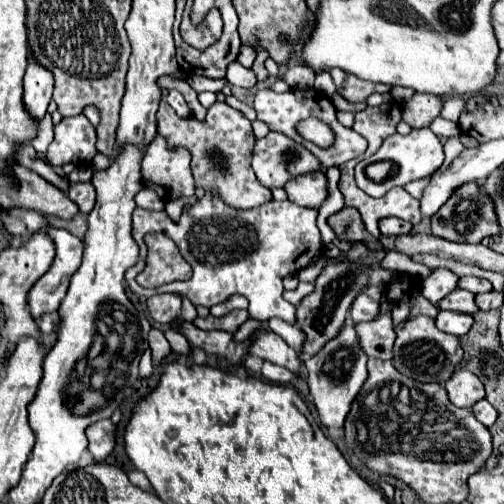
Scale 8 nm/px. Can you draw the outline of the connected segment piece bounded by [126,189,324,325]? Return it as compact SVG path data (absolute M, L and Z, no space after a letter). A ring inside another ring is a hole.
M214 189L206 191L206 195L190 209L182 211L178 223L174 223L166 211L136 207L132 213L132 237L140 247L140 255L134 271L132 267L126 271L128 287L132 293L144 297L162 293L160 289L140 287L136 283L136 275L146 265L148 251L144 245L144 235L150 231L164 231L176 245L180 245L182 257L186 257L194 269L190 281L178 283L178 293L184 293L190 301L194 301L194 305L212 307L228 301L232 295L244 295L250 301L250 317L262 321L282 317L290 325L296 325L294 305L282 299L282 279L310 267L324 251L316 217L318 209L301 207L290 201L268 201L256 209L234 209L216 197Z

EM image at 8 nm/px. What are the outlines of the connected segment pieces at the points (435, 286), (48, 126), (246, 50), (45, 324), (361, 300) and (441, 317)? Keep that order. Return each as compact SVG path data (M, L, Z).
M436 269L430 277L422 279L422 295L432 303L438 305L448 293L452 293L458 285L458 275L448 269Z
M46 115L44 123L40 123L40 127L38 127L38 135L30 141L32 147L34 147L38 153L44 153L44 151L48 149L48 145L52 143L52 137L54 137L52 131L54 131L54 129L52 129L52 119L50 119L50 115Z
M242 45L240 47L240 55L238 55L238 61L244 65L244 67L252 67L252 63L254 63L254 59L256 59L256 51L252 49L252 45Z
M52 312L41 317L38 327L40 331L44 333L50 333L59 323L59 315L57 312Z
M360 293L356 297L356 301L352 303L352 309L350 309L350 317L352 317L354 323L358 323L358 321L372 321L372 319L378 317L378 313L380 313L380 303L370 299L364 293Z
M440 311L438 317L436 317L436 327L444 333L450 333L450 335L456 335L456 337L462 337L470 331L472 327L472 315L466 315L466 313L448 313L448 311Z

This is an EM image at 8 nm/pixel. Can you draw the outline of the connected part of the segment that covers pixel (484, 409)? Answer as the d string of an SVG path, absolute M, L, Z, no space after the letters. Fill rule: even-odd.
M480 399L474 407L472 407L474 415L478 421L482 421L486 427L492 427L494 421L496 421L496 409L486 401L486 399Z

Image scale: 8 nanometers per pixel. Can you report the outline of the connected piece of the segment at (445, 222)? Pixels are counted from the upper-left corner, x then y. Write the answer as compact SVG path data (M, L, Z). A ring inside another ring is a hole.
M468 183L456 189L456 195L452 195L432 219L432 235L446 241L480 243L484 237L492 237L496 233L500 233L500 227L496 225L492 203L488 201L488 197L484 197L484 193L480 193L476 183Z

